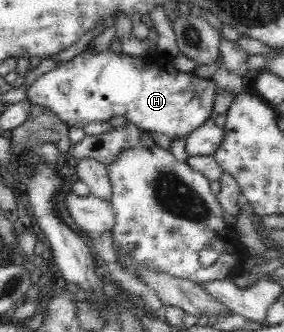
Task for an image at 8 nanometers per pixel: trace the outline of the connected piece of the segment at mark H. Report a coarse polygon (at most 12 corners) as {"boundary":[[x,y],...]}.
{"boundary":[[77,54],[26,90],[70,128],[124,116],[171,142],[217,85],[155,62]]}

